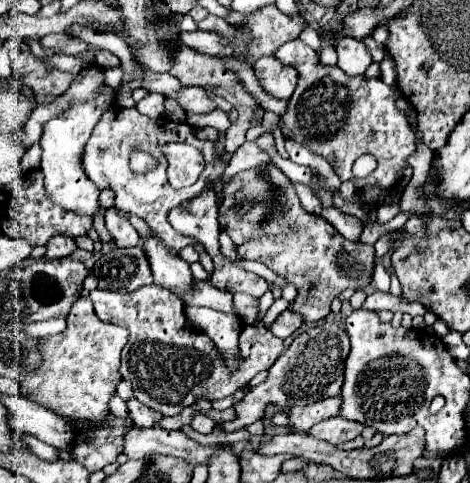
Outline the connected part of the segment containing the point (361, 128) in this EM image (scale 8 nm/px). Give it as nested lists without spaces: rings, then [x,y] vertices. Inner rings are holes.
[[[291,40],[291,42],[283,44],[275,52],[275,58],[287,66],[293,66],[299,74],[299,88],[295,88],[295,94],[291,96],[291,100],[287,104],[287,112],[285,112],[285,116],[281,116],[281,122],[285,124],[285,128],[291,130],[291,138],[295,142],[301,142],[309,150],[325,156],[335,166],[337,176],[341,180],[353,180],[359,184],[357,188],[363,188],[365,184],[379,184],[383,190],[393,190],[391,186],[399,182],[399,172],[407,166],[405,158],[409,154],[413,154],[413,150],[415,150],[415,134],[409,128],[407,118],[395,108],[397,88],[387,86],[379,78],[367,80],[365,76],[347,76],[337,66],[333,66],[333,68],[323,66],[321,62],[317,62],[315,52],[301,40]],[[361,154],[373,154],[377,158],[377,168],[367,178],[355,180],[351,174],[351,168],[353,168],[353,162]]]

